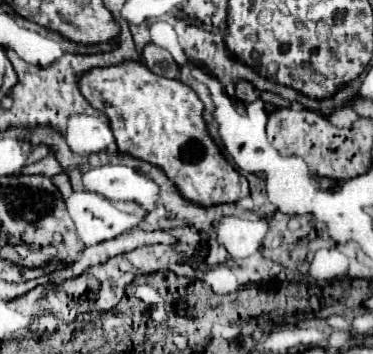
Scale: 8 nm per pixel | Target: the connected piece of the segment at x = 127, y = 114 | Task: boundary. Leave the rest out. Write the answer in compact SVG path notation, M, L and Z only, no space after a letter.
M141 63L91 69L81 77L83 97L109 117L119 153L159 167L183 199L201 207L237 203L249 195L247 179L225 159L203 119L203 103L191 87L151 73Z

